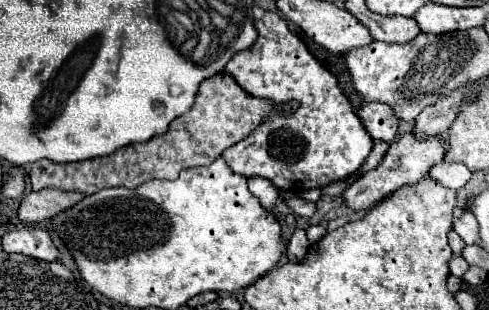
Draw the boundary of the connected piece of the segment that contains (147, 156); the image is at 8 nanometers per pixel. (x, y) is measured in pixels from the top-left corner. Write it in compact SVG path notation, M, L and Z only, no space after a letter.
M216 73L214 77L202 81L190 111L174 119L164 135L158 135L146 143L126 145L106 157L92 157L76 163L54 163L50 159L40 159L32 163L28 177L34 191L60 189L80 191L84 195L98 193L104 187L138 187L152 179L176 179L182 169L210 165L224 149L232 147L242 137L248 137L272 115L290 115L296 109L298 101L276 105L274 101L252 97L250 93L244 93L228 73Z

